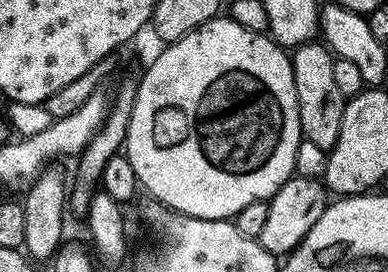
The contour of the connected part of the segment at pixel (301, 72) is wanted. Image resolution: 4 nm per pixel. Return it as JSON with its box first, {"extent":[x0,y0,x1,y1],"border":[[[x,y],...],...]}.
{"extent":[292,40,347,150],"border":[[[321,40],[305,41],[293,50],[292,79],[296,83],[296,103],[300,127],[305,140],[329,150],[340,139],[340,123],[346,110],[347,98],[340,95],[332,72],[335,56]]]}

